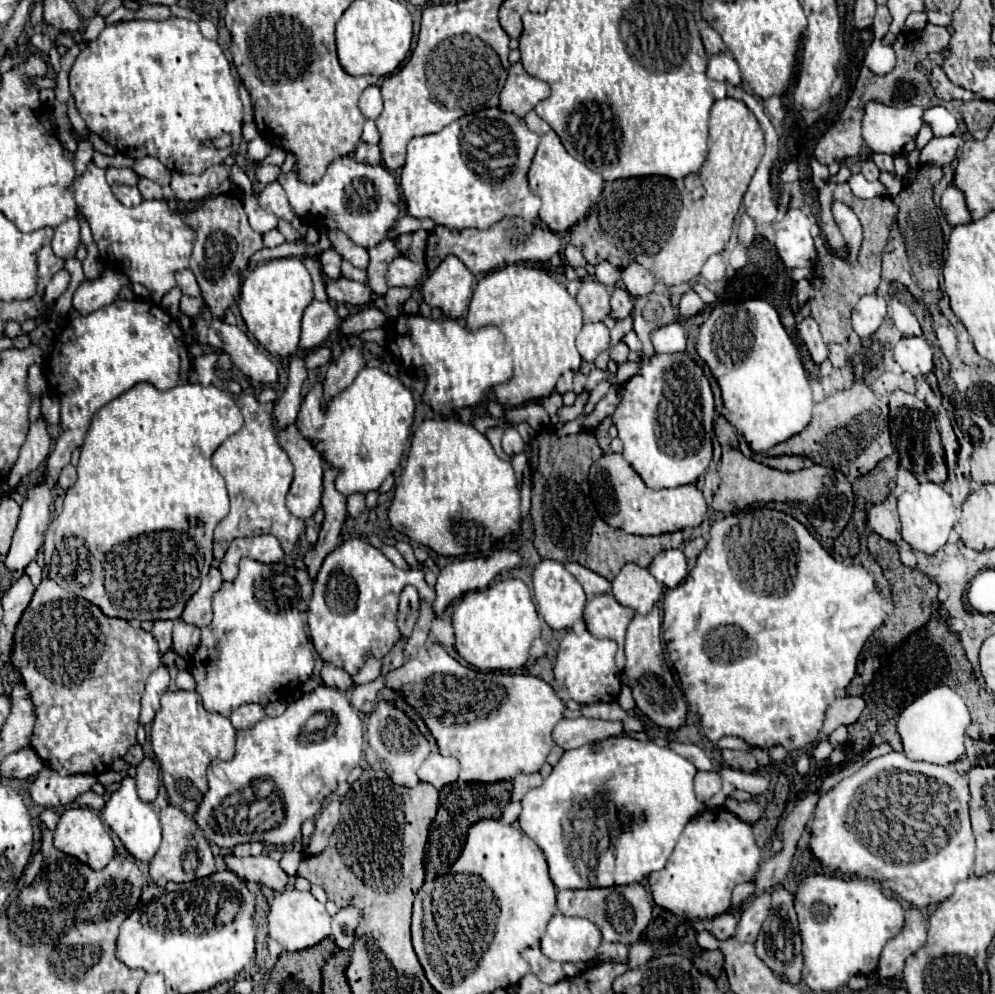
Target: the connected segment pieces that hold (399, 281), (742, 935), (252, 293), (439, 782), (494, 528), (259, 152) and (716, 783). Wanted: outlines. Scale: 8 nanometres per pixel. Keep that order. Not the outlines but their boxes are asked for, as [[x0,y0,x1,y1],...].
[[386,258,426,286],[734,892,770,942],[238,258,312,356],[418,752,458,788],[390,419,520,556],[247,135,272,162],[694,772,722,802]]

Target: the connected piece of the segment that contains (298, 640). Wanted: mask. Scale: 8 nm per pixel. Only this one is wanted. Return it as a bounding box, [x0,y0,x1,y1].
[190,558,314,716]

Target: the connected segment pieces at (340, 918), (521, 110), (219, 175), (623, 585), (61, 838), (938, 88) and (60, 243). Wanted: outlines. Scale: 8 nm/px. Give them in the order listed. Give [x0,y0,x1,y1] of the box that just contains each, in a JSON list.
[[332,906,358,950],[500,64,550,116],[170,164,228,202],[612,564,664,614],[54,808,116,870],[930,66,970,100],[52,218,80,260]]

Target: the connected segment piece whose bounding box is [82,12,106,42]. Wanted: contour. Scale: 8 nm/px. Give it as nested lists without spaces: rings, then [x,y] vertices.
[[[98,12],[88,20],[88,24],[86,24],[86,30],[84,30],[84,40],[86,42],[90,42],[90,40],[94,40],[102,30],[104,30],[104,26],[106,26],[106,18],[104,16],[100,16]]]

